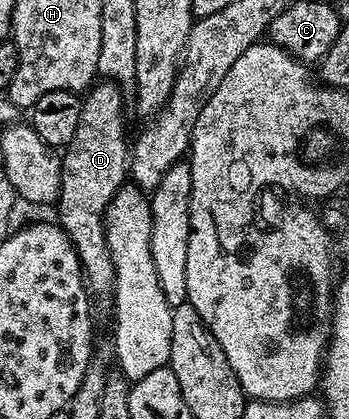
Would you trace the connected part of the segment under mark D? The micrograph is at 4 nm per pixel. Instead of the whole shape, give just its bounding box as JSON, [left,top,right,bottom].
[55,82,131,312]

